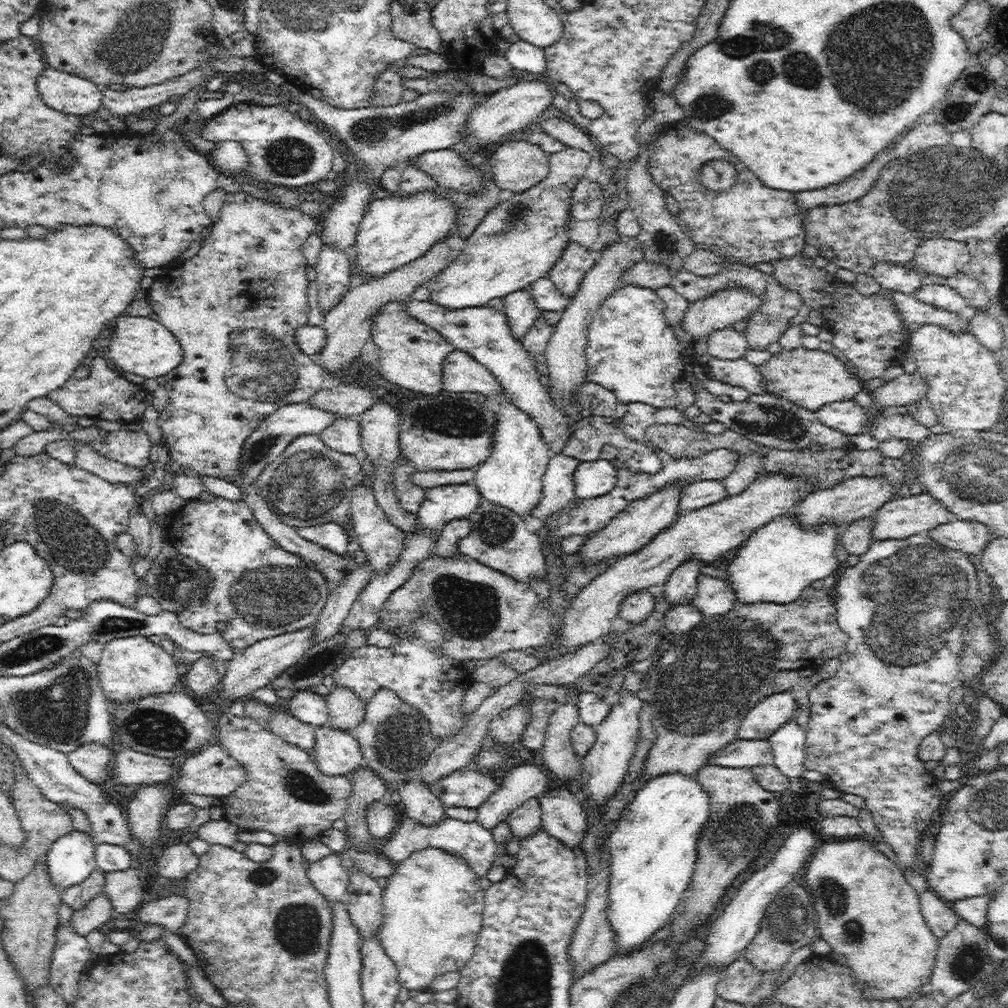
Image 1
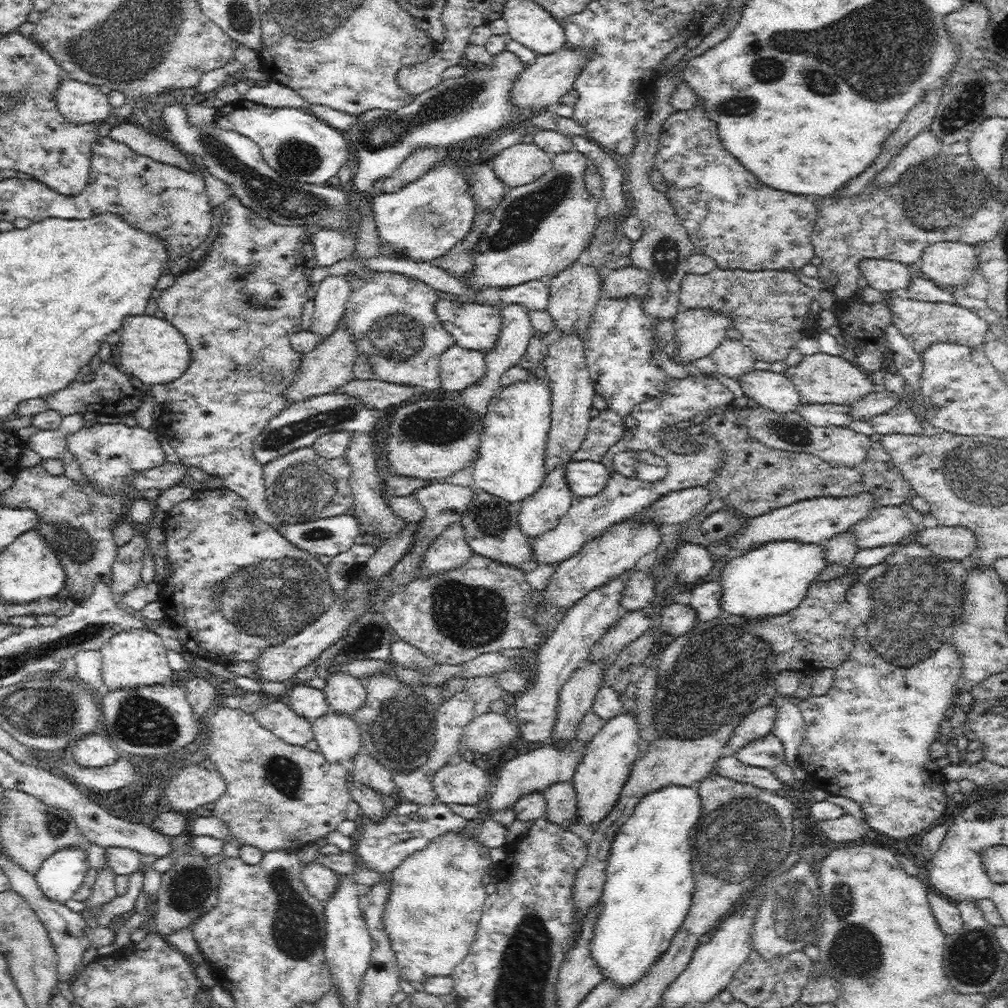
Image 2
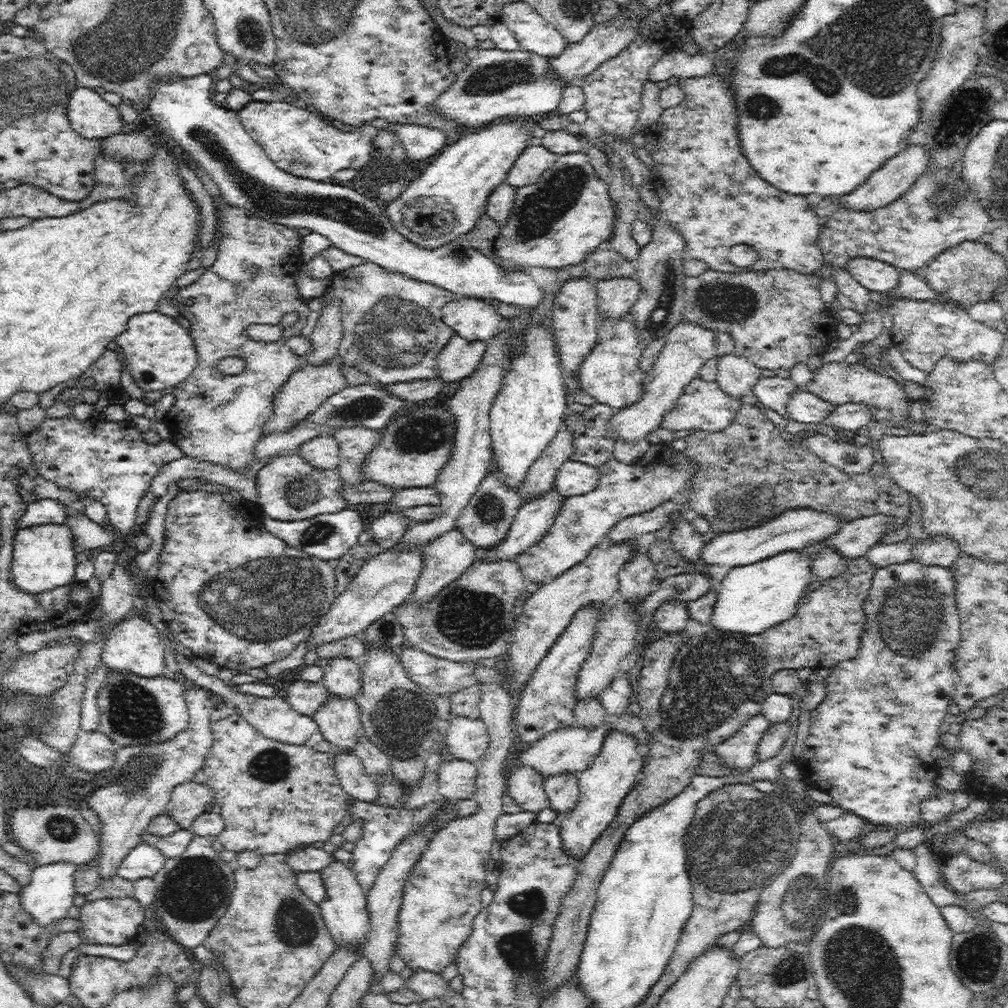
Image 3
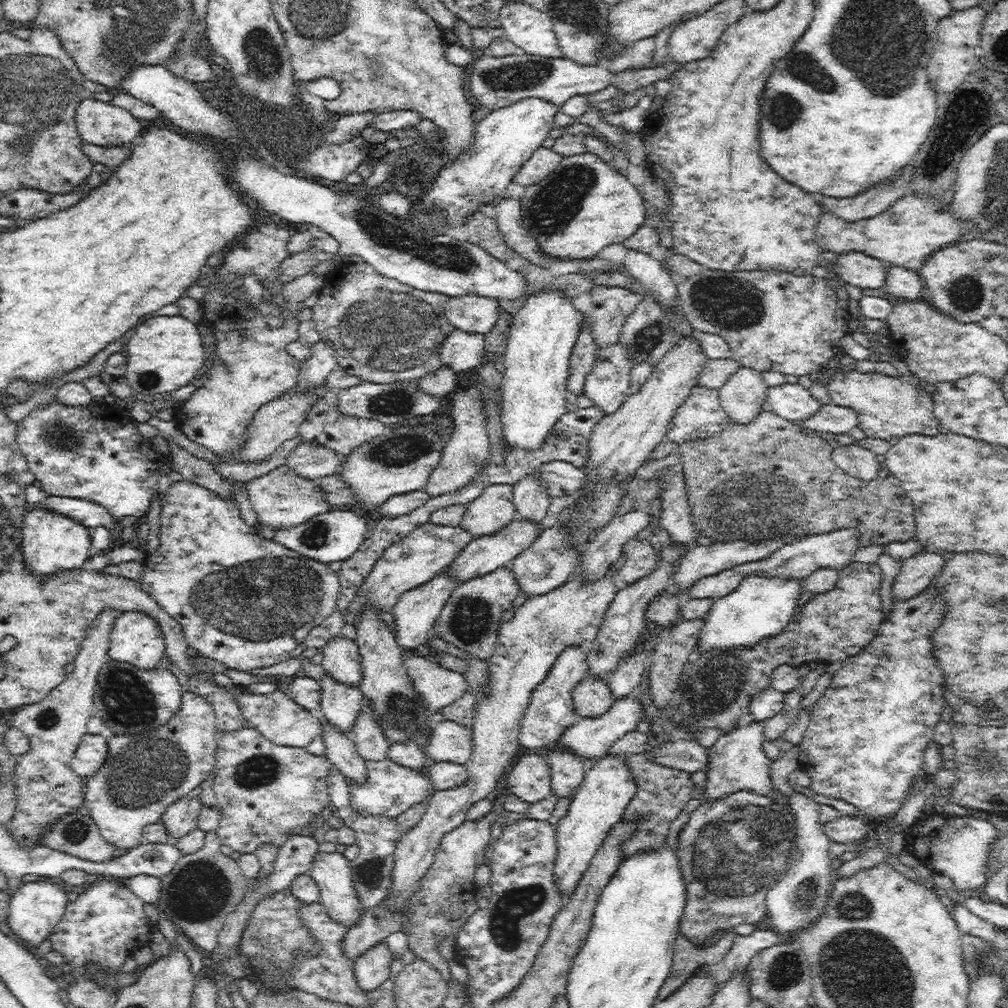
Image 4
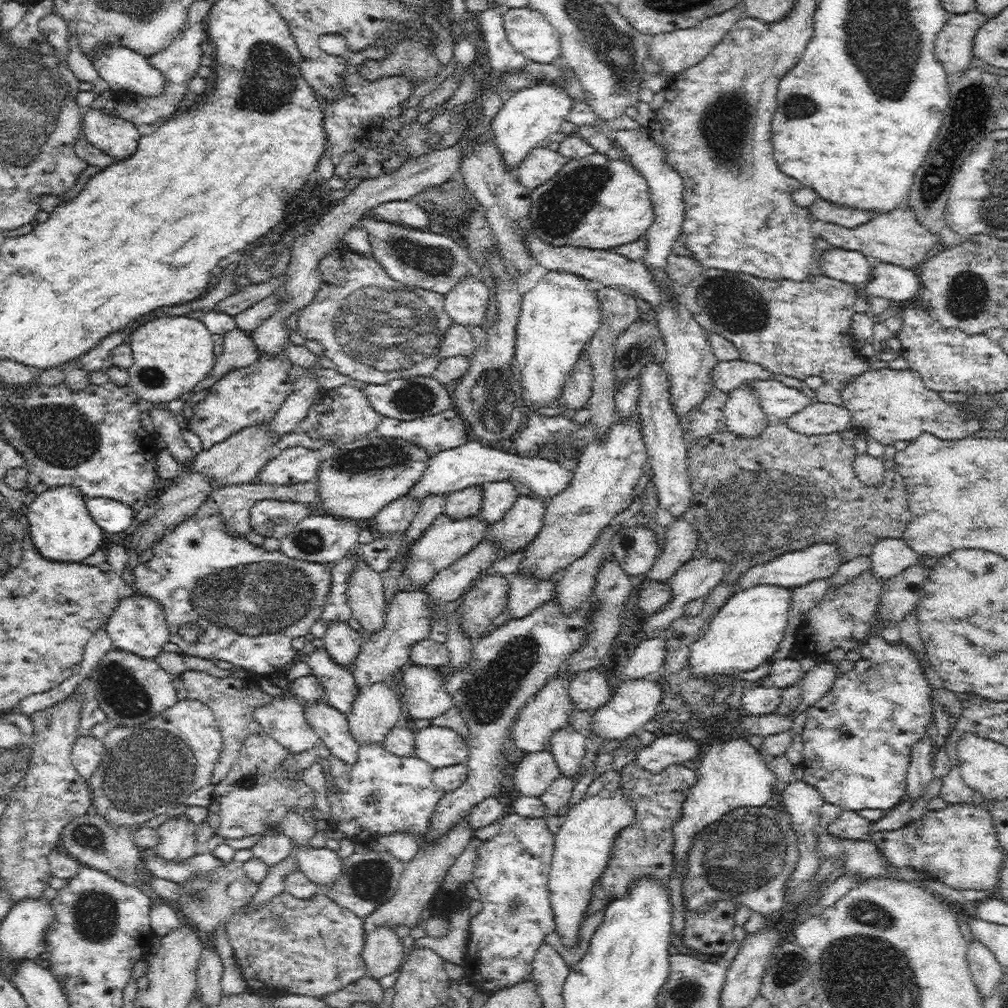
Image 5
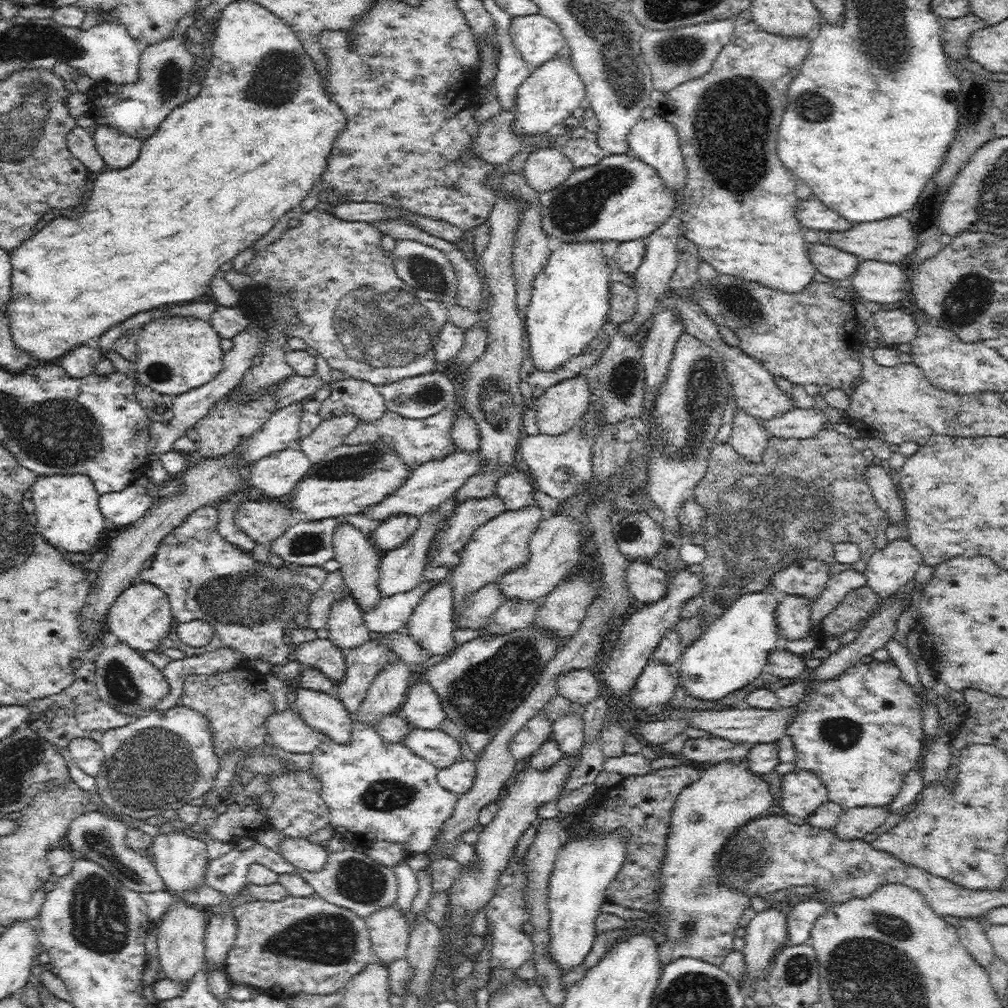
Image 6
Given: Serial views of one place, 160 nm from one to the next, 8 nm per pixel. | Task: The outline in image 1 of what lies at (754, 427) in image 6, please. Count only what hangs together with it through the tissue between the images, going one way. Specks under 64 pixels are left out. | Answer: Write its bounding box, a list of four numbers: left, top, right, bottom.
[706,327,748,360]

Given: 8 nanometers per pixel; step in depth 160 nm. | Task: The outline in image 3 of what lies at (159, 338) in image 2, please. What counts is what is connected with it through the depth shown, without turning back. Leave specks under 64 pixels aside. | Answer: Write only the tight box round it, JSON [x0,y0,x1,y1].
[115,311,198,396]

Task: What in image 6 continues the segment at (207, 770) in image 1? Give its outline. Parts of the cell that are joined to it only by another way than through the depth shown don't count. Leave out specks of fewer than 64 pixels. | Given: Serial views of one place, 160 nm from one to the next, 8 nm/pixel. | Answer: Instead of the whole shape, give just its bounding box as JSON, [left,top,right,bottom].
[150,831,209,894]

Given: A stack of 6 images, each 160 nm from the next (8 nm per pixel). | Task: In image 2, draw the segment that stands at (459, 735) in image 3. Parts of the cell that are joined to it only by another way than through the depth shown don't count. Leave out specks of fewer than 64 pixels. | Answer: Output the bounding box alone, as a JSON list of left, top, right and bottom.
[462,710,518,754]

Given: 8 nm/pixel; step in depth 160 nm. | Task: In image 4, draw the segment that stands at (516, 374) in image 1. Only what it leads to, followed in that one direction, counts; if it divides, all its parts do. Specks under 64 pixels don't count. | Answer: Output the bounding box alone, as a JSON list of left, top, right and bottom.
[445,294,499,334]

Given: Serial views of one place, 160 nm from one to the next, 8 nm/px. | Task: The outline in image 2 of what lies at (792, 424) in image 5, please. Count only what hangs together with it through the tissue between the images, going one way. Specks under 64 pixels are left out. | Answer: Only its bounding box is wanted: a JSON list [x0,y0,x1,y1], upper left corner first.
[849,388,898,421]

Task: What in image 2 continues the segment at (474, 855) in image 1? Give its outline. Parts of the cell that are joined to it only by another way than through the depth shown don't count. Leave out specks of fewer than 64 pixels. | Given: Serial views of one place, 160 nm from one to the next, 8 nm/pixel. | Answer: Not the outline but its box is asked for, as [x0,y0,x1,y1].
[355,797,508,875]

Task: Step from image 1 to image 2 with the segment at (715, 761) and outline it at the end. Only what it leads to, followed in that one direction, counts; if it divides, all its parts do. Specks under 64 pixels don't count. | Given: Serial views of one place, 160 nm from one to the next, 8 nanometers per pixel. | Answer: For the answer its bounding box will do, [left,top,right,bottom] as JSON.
[735,734,785,771]

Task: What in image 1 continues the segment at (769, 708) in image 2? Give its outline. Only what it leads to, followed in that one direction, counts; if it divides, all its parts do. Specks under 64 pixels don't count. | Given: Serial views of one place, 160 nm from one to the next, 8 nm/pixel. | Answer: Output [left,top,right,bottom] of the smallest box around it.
[738,690,798,739]

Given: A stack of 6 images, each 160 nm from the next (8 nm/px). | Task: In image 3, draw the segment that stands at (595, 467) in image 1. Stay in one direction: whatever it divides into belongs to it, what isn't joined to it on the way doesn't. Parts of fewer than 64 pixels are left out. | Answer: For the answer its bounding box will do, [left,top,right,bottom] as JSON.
[555,460,599,497]

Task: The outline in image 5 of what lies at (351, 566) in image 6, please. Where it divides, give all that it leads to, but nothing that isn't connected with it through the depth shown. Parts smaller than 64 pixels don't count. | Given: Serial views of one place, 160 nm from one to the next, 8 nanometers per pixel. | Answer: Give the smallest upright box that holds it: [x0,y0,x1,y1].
[347,561,387,637]

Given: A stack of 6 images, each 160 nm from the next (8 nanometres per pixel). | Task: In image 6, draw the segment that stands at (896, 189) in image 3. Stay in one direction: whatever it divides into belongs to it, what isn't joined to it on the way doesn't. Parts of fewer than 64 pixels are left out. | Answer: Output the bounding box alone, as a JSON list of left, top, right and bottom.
[795,198,855,232]

